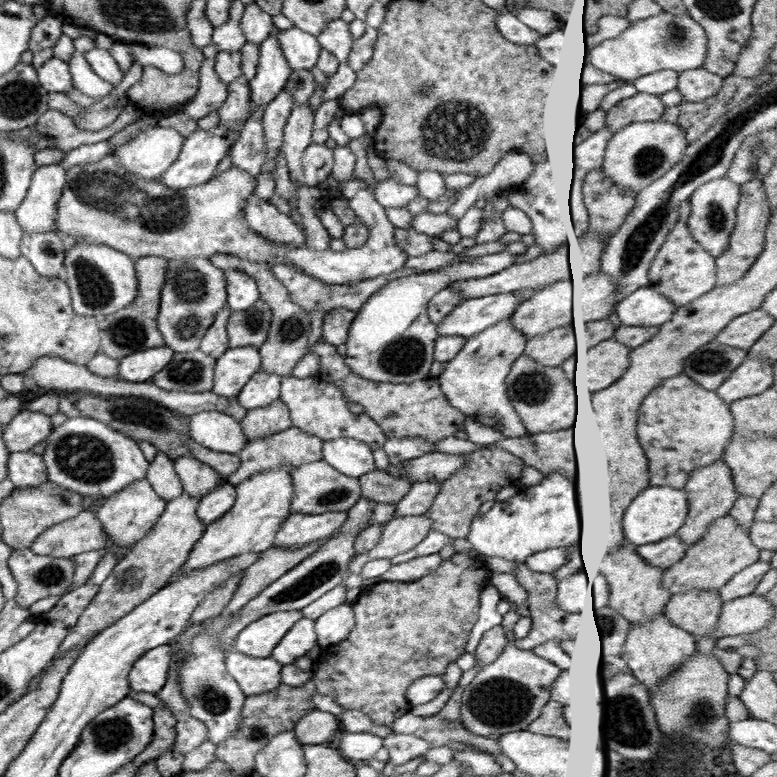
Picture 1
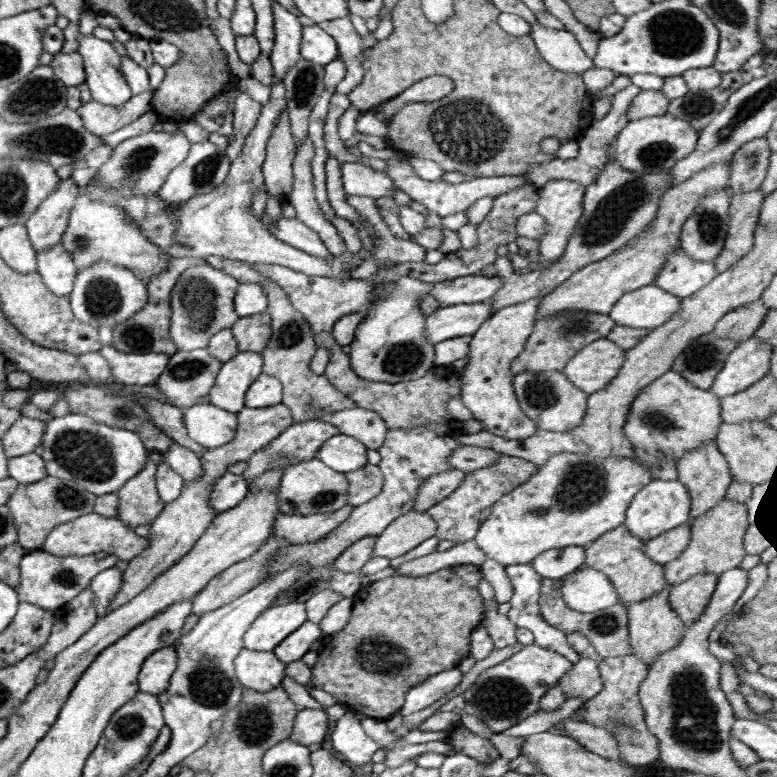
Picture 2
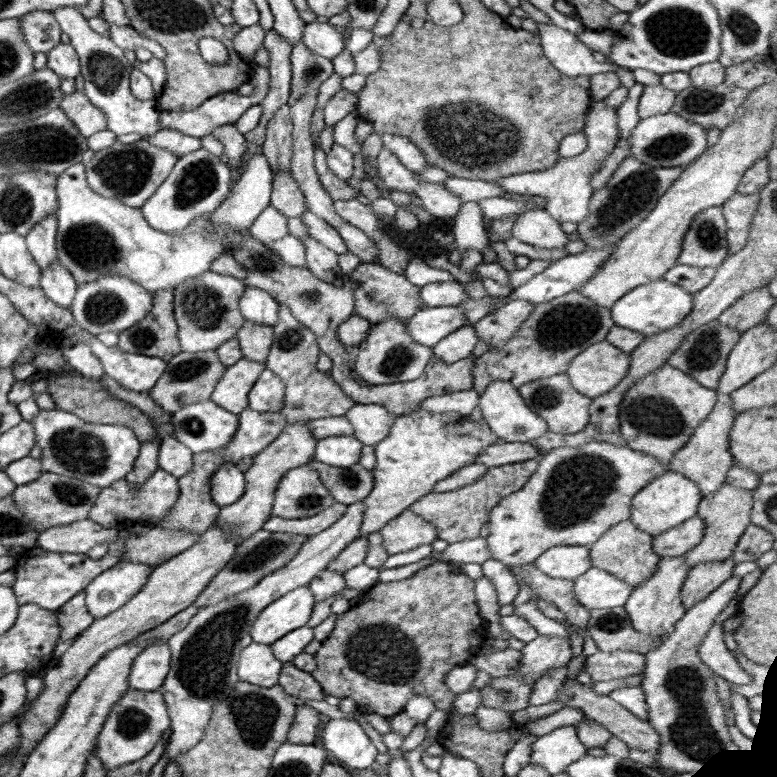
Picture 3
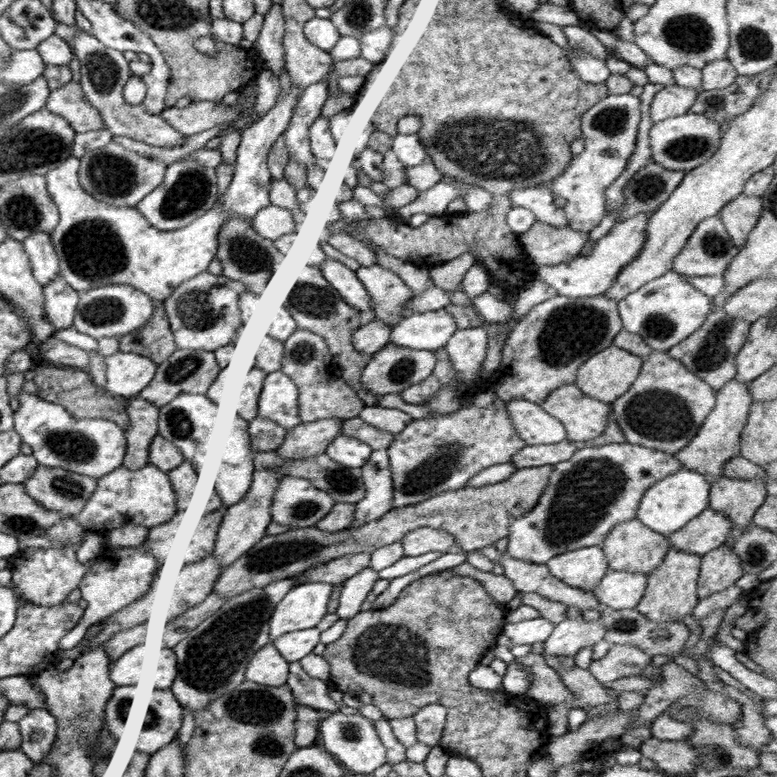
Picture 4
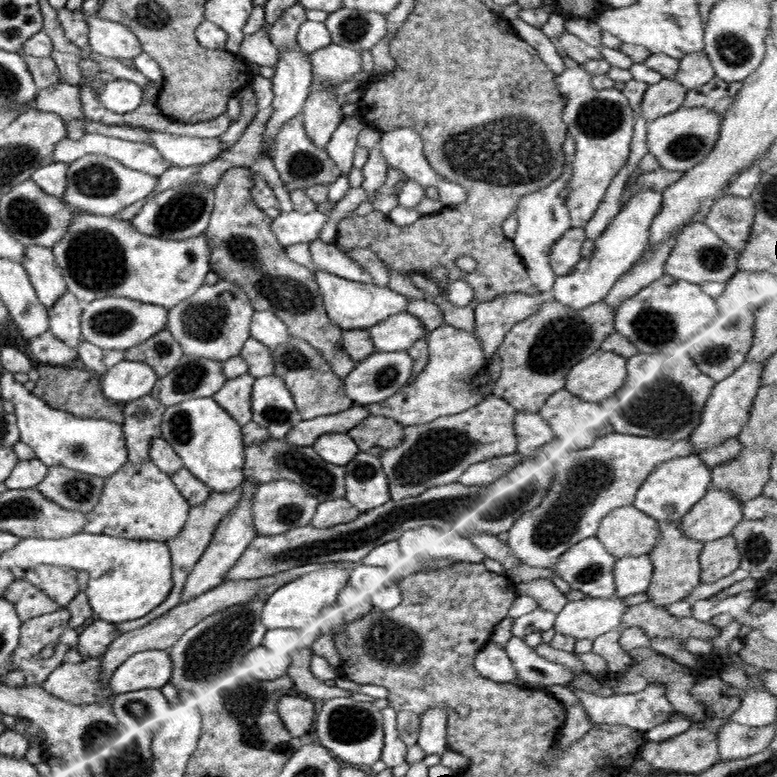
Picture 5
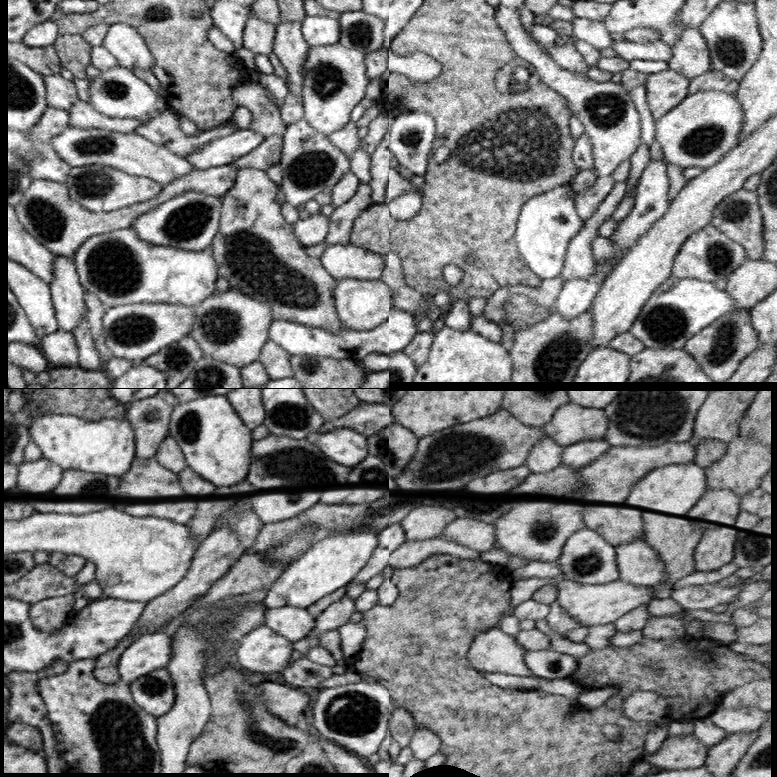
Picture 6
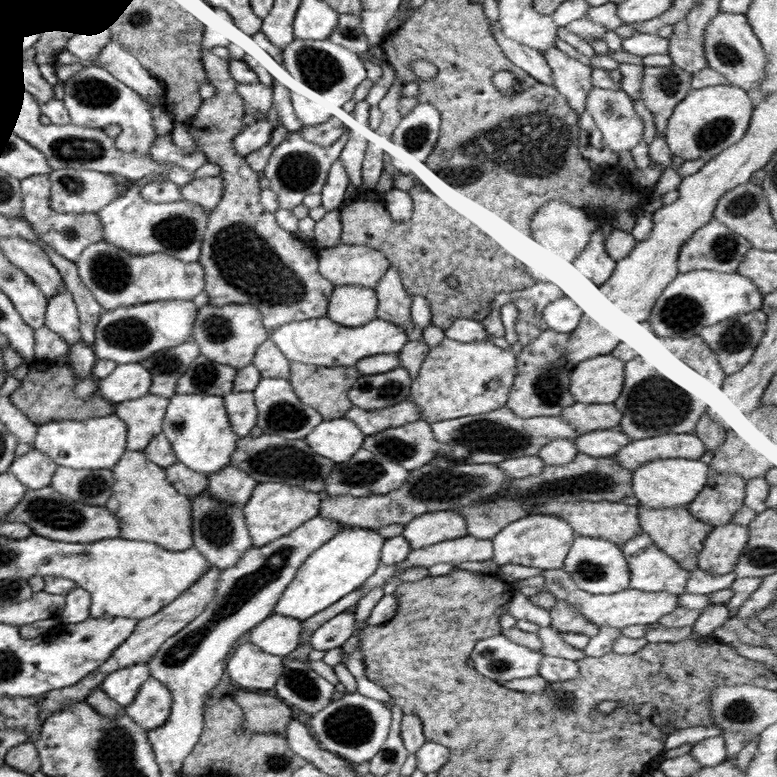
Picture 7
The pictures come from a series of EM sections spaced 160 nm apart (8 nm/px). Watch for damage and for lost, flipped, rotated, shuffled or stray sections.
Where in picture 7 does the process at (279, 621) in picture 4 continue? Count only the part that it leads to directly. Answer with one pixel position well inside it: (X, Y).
(335, 569)

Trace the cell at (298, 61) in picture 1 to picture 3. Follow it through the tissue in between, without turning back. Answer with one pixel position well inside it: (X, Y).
(322, 40)

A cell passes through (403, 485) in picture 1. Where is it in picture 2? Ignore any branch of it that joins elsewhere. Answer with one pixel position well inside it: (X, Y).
(364, 485)

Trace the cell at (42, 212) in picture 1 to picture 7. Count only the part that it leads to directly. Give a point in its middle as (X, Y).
(62, 316)

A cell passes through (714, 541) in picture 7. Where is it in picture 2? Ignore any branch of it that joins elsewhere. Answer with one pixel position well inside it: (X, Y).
(690, 600)

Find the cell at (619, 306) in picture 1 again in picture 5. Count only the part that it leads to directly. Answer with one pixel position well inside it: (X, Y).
(655, 319)

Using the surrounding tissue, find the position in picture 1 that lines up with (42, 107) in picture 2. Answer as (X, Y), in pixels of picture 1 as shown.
(21, 107)

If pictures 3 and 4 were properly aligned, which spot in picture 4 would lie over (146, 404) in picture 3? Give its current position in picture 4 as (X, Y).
(140, 401)

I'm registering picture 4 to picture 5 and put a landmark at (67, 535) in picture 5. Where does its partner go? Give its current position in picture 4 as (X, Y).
(65, 529)

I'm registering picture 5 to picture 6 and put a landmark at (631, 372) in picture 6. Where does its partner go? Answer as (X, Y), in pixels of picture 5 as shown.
(627, 375)

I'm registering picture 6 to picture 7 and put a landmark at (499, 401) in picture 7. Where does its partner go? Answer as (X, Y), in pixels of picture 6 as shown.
(496, 408)

